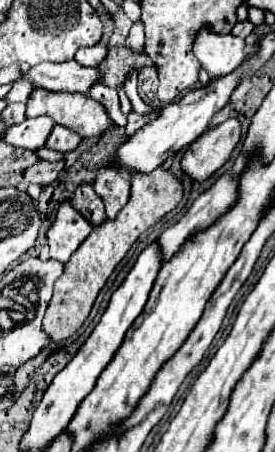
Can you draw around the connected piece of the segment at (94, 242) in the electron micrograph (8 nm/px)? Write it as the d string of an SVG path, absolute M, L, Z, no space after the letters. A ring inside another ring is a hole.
M159 165L153 173L147 175L131 173L131 195L125 209L121 209L121 213L113 221L107 219L105 223L97 225L91 231L87 241L65 263L65 271L55 283L53 299L43 319L43 329L55 343L71 337L81 327L81 323L91 313L91 307L101 287L105 285L117 263L127 255L129 247L137 241L137 237L145 229L155 225L165 213L173 211L179 205L181 197L183 197L183 183L165 165Z

